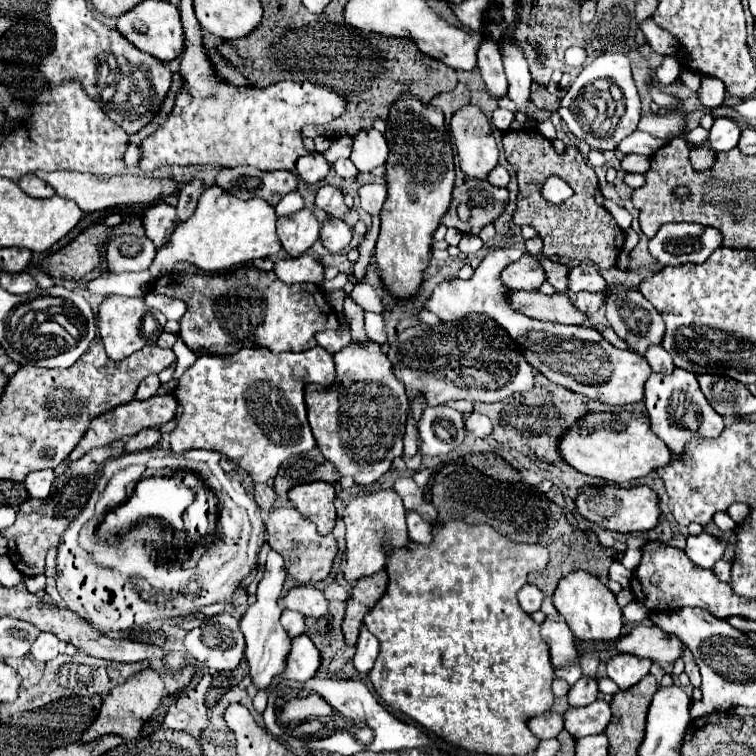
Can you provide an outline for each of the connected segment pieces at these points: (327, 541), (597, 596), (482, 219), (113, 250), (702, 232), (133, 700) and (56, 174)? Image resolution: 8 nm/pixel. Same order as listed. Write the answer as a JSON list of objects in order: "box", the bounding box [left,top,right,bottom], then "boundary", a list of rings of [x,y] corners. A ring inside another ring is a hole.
[{"box":[266,507,338,585],"boundary":[[[278,507],[278,509],[270,511],[266,515],[266,531],[268,531],[268,545],[272,547],[272,551],[280,553],[286,563],[288,579],[308,585],[308,583],[316,583],[316,581],[322,581],[328,577],[334,555],[338,551],[334,535],[322,537],[316,531],[314,523],[308,517],[304,517],[302,513],[298,513],[294,507]]]},{"box":[552,571,624,641],"boundary":[[[574,571],[566,575],[558,583],[552,601],[578,641],[616,641],[622,635],[624,619],[614,593],[606,587],[602,579],[590,575],[588,571]]]},{"box":[444,177,508,235],"boundary":[[[466,177],[464,183],[454,187],[452,203],[448,213],[444,215],[446,227],[456,227],[462,233],[478,235],[484,225],[498,219],[508,203],[508,191],[490,185],[484,179],[470,179]],[[466,203],[470,207],[470,219],[464,223],[458,219],[458,205]]]},{"box":[106,235,156,273],"boundary":[[[120,235],[108,243],[106,263],[110,273],[146,271],[156,255],[156,247],[148,237]]]},{"box":[650,223,722,265],"boundary":[[[668,223],[660,227],[658,235],[650,239],[650,253],[662,265],[682,265],[682,263],[700,263],[706,261],[718,247],[722,247],[722,235],[714,227],[698,225],[698,223]]]},{"box":[82,669,164,741],"boundary":[[[144,669],[136,675],[132,675],[130,679],[126,679],[126,683],[114,687],[106,697],[104,703],[100,707],[100,713],[96,717],[96,721],[82,733],[82,741],[92,741],[98,739],[102,735],[114,733],[120,735],[124,739],[136,739],[140,735],[142,725],[152,717],[156,707],[160,705],[160,699],[164,697],[164,683],[158,671],[154,669]]]},{"box":[36,171,180,213],"boundary":[[[36,171],[36,175],[40,179],[44,179],[46,183],[50,183],[56,193],[60,197],[66,199],[74,199],[78,203],[78,207],[84,213],[92,213],[92,211],[104,211],[110,207],[118,207],[118,205],[138,205],[138,207],[146,207],[152,203],[160,203],[160,201],[168,201],[178,197],[180,189],[178,183],[170,177],[136,177],[136,175],[114,175],[114,177],[96,177],[96,175],[86,175],[86,173],[76,173],[76,171]]]}]

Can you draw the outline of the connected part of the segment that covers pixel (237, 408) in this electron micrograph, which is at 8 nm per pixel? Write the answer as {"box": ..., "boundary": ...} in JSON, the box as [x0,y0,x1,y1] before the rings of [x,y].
{"box":[170,347,334,483],"boundary":[[[246,347],[226,357],[206,355],[196,359],[176,387],[184,413],[170,433],[172,451],[218,451],[234,459],[256,483],[264,483],[278,473],[284,459],[316,445],[306,419],[304,385],[330,385],[332,381],[334,361],[322,347],[302,353],[272,353],[264,347]]]}

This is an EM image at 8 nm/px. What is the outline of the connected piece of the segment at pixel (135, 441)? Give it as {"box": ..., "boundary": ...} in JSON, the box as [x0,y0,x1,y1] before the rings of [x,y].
{"box":[126,427,162,451],"boundary":[[[146,427],[140,433],[136,433],[134,437],[130,437],[130,441],[126,443],[126,451],[140,451],[140,449],[152,449],[158,441],[162,439],[162,433],[156,427]]]}

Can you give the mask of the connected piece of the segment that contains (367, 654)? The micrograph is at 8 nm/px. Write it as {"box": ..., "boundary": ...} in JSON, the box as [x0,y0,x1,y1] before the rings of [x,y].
{"box":[354,627,378,675],"boundary":[[[362,627],[356,643],[356,655],[354,655],[356,671],[362,675],[368,675],[376,657],[378,657],[378,641],[366,627]]]}

